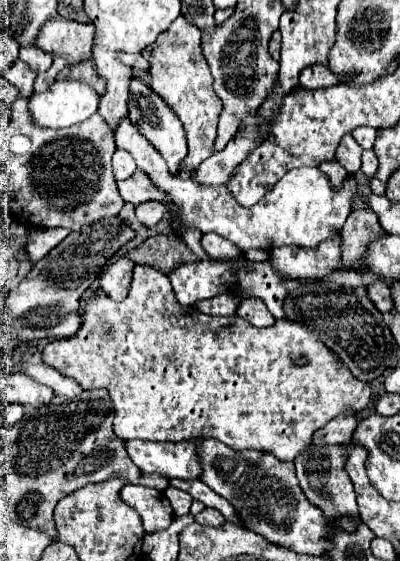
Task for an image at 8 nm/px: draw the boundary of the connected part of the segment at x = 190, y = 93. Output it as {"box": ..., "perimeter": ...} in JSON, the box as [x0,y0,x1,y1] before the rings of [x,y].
{"box":[143,16,221,174],"perimeter":[[[179,16],[155,44],[143,50],[147,56],[147,62],[151,64],[149,76],[151,76],[151,90],[157,92],[179,116],[179,120],[185,126],[188,154],[181,162],[179,170],[191,174],[203,160],[208,158],[215,146],[217,136],[217,122],[221,116],[221,100],[215,96],[213,90],[213,76],[207,68],[207,60],[203,60],[201,54],[201,32],[195,28],[195,24],[189,24],[183,16]]]}

